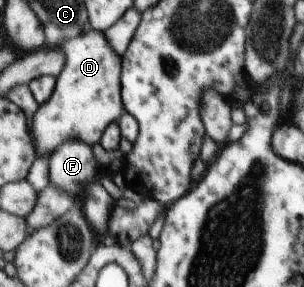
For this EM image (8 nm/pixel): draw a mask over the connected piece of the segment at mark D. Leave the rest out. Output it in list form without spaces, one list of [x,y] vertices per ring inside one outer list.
[[[89,29],[87,33],[75,38],[62,38],[59,48],[64,50],[66,63],[62,73],[56,77],[53,94],[33,115],[32,136],[37,156],[51,156],[68,141],[81,141],[89,146],[99,144],[105,129],[118,122],[124,114],[123,94],[121,94],[121,74],[123,74],[123,58],[118,55],[108,43],[107,36],[99,31]]]

